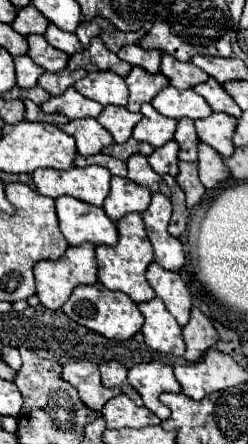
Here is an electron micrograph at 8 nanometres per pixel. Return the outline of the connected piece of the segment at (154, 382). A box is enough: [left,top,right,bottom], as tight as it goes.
[127,362,181,420]

